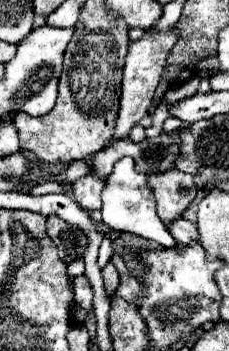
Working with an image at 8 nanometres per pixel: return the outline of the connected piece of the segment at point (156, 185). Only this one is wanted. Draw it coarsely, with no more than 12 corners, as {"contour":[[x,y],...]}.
{"contour":[[179,169],[149,177],[163,223],[183,217],[199,193]]}

